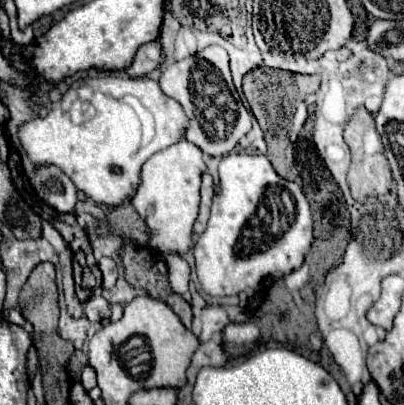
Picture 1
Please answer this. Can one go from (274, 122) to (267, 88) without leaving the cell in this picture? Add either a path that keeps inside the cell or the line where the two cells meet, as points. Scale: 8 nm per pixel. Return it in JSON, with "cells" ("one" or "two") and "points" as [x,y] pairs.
{"cells":"one","points":[[271,104]]}

